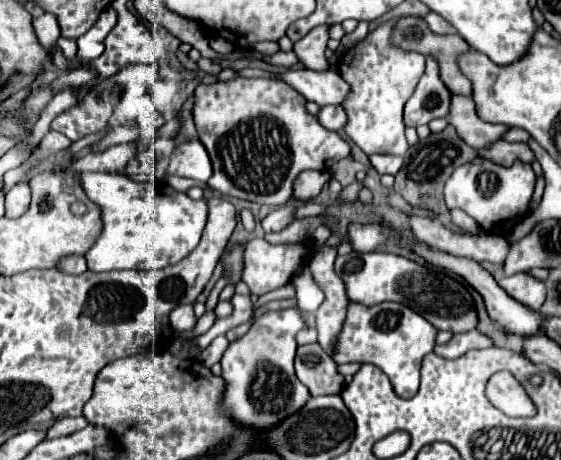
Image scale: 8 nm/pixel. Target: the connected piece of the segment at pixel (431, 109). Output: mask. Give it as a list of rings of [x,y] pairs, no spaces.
[[[427,57],[427,67],[419,79],[411,99],[405,103],[405,125],[417,127],[437,117],[447,117],[451,107],[451,91],[439,77],[439,63]]]

